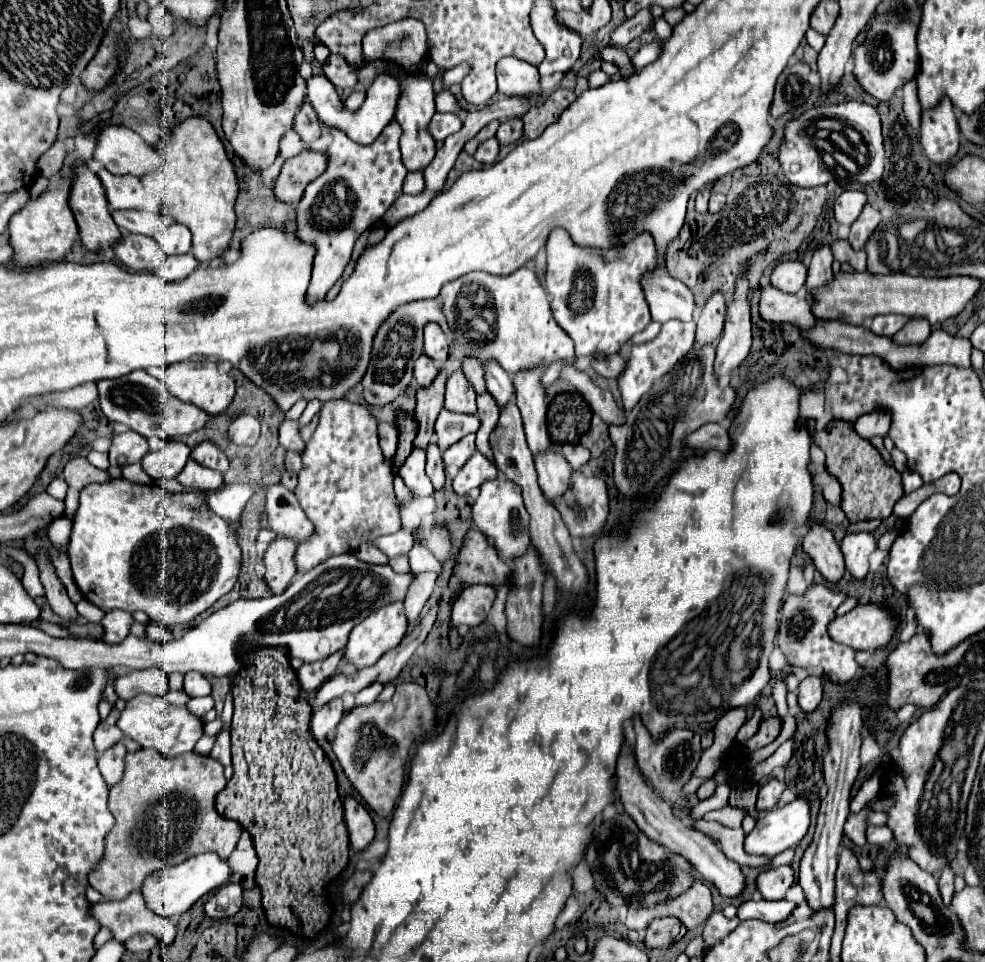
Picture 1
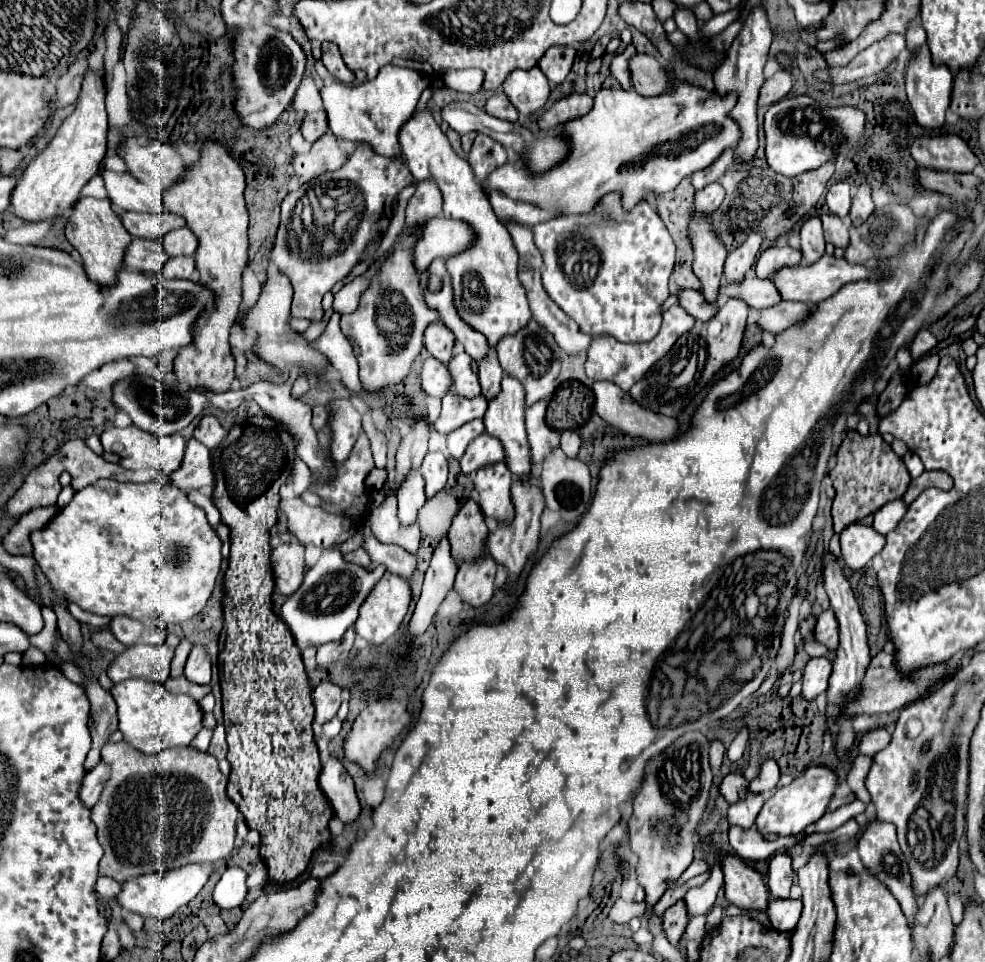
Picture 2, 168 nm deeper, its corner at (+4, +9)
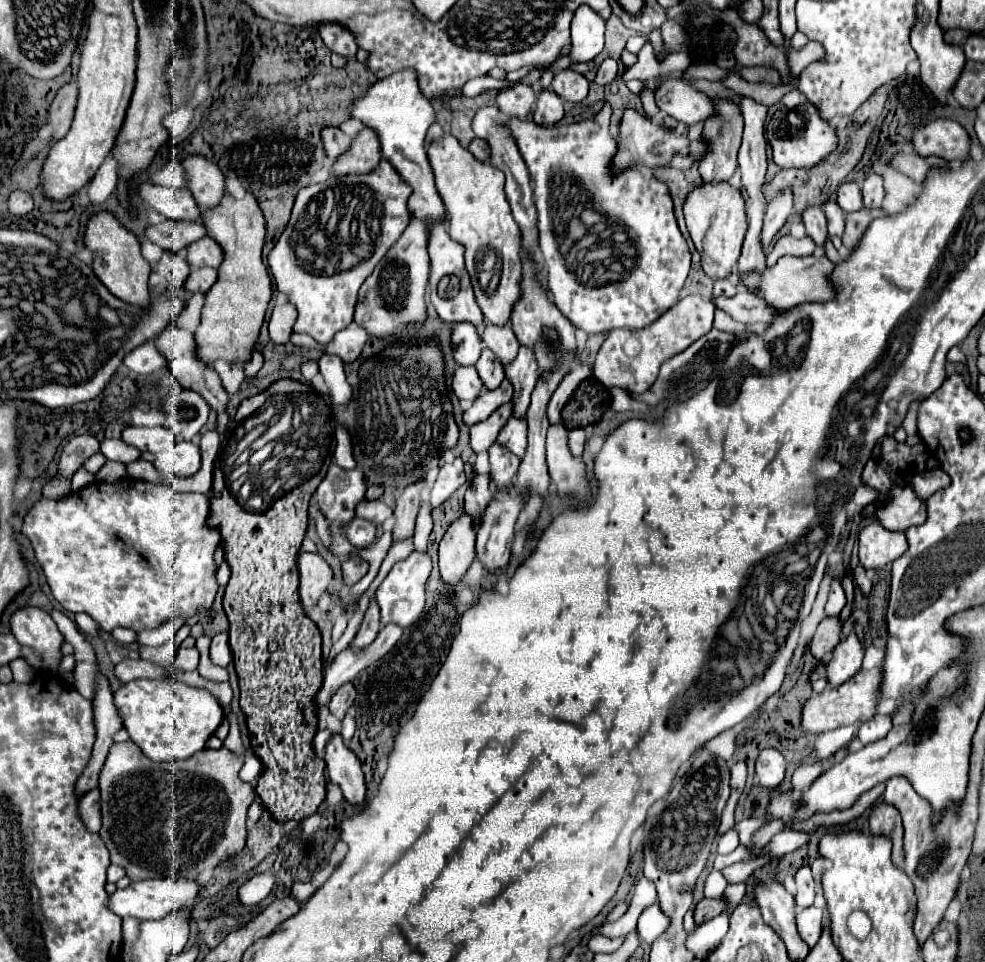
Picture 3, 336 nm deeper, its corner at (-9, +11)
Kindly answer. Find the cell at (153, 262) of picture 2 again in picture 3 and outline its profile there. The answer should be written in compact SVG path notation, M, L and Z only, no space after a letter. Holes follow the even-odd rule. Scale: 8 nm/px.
M163 253L159 261L159 275L165 277L169 289L181 289L185 279L189 277L189 263L173 253Z

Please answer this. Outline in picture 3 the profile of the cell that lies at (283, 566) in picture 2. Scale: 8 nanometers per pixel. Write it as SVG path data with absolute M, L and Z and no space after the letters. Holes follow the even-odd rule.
M299 553L299 575L301 575L301 585L299 585L299 595L303 607L313 607L317 605L319 597L329 591L333 571L325 563L325 559L317 553Z

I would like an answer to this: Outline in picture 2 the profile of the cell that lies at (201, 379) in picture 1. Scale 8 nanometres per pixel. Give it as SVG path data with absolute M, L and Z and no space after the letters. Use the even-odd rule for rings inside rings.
M204 139L198 161L184 169L180 179L166 191L164 197L166 211L182 215L188 225L170 231L162 239L168 257L194 255L200 275L198 281L216 293L214 305L208 307L208 311L204 311L196 321L194 341L180 349L174 359L174 375L178 383L188 385L190 389L202 389L206 393L226 393L234 381L234 359L230 353L228 337L230 329L238 321L238 307L242 301L240 279L248 261L248 211L242 197L244 185L244 171L240 163L230 155L230 151L224 145L220 147L218 141Z

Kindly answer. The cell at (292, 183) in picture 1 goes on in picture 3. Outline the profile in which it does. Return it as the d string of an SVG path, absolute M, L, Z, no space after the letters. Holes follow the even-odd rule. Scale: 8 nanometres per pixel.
M363 129L353 145L349 147L349 153L345 157L335 161L333 173L339 175L365 175L371 173L381 161L381 145L377 139L377 133L373 129Z

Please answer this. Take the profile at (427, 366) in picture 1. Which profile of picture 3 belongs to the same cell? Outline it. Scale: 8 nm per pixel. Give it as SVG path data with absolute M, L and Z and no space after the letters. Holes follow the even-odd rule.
M457 367L453 375L453 391L459 399L475 401L483 391L483 381L473 367Z

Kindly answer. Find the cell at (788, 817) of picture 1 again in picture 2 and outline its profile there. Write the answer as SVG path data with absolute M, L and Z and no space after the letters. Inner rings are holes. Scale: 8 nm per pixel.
M826 767L806 769L804 775L800 775L796 781L792 781L788 787L778 789L764 803L764 807L756 819L758 831L764 835L766 841L776 841L780 837L792 837L792 835L802 833L806 825L818 821L824 815L826 805L830 803L830 799L834 795L834 787L836 787L836 777L830 769L826 769Z

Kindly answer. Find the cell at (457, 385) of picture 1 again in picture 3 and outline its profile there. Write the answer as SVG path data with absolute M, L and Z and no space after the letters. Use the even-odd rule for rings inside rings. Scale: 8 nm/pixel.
M483 349L475 369L479 371L483 383L487 389L497 389L497 385L501 385L501 381L505 379L505 369L503 369L503 363L495 357L495 353L491 349Z

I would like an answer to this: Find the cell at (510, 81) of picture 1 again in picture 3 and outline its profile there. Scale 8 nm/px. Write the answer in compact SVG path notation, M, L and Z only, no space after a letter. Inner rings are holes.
M541 91L539 93L539 101L535 105L535 123L543 125L543 127L551 127L557 125L563 119L565 111L563 111L563 101L551 93L551 91Z

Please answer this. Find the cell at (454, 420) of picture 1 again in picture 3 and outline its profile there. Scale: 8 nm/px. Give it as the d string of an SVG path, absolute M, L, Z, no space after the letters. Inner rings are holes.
M505 379L497 389L489 391L485 389L485 393L481 393L481 397L477 397L477 401L463 413L463 421L467 425L475 425L481 419L487 419L499 405L511 401L513 397L513 385L509 379Z

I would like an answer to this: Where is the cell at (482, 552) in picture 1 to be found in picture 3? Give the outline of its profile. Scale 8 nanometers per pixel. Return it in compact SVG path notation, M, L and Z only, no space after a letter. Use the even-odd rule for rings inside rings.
M475 473L473 481L471 481L471 487L465 493L465 511L471 517L475 517L477 525L481 523L481 513L485 511L485 507L493 499L491 491L489 491L489 481L491 481L491 477L487 473L485 475L483 473Z

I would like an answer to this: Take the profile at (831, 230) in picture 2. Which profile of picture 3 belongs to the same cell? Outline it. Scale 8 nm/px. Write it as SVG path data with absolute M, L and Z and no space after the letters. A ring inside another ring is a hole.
M827 201L823 205L823 211L825 211L825 217L827 217L829 237L841 235L843 233L843 219L845 219L845 213L841 211L841 207L835 201Z

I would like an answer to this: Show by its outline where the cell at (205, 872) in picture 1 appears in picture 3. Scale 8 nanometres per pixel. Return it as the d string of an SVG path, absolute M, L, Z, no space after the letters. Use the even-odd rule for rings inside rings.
M145 879L145 881L135 881L127 889L117 889L115 893L109 895L109 909L117 913L117 917L135 917L139 921L147 919L161 919L177 909L181 905L189 905L193 897L197 895L197 883L195 881L175 881L175 879Z

